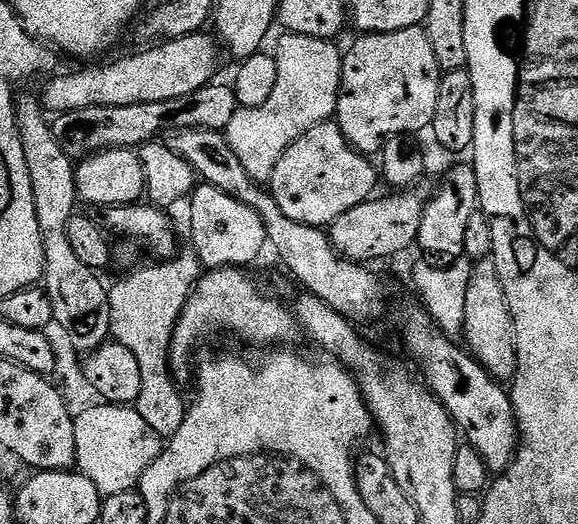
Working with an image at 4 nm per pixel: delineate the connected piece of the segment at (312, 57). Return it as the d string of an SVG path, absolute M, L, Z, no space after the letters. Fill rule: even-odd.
M286 32L285 37L277 41L275 56L277 66L279 67L279 79L275 79L275 91L271 91L267 103L262 103L260 107L247 107L246 109L238 107L231 123L227 123L224 135L227 143L231 143L231 151L235 151L236 157L243 163L243 168L247 170L247 175L258 183L272 182L275 175L275 166L279 159L283 159L283 151L299 139L299 135L307 135L311 127L319 123L330 120L336 114L337 100L341 90L341 59L342 50L336 49L332 40L324 37L308 37L298 33Z

